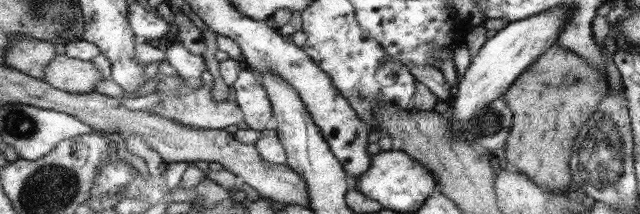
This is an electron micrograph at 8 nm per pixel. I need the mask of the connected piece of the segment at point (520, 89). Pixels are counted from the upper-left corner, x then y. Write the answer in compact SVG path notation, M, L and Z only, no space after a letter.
M554 44L520 75L505 92L505 101L513 111L513 127L504 145L510 168L515 167L550 192L568 194L571 183L569 157L573 139L583 123L596 111L608 92L608 80L583 56L565 46Z

